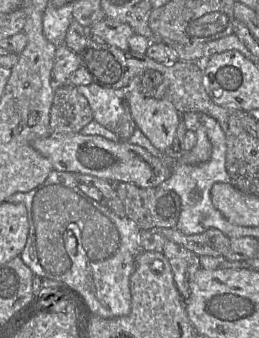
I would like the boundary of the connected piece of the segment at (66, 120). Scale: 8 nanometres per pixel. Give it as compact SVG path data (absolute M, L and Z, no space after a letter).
M70 83L56 86L50 111L50 133L80 133L93 119L88 100L76 86Z

